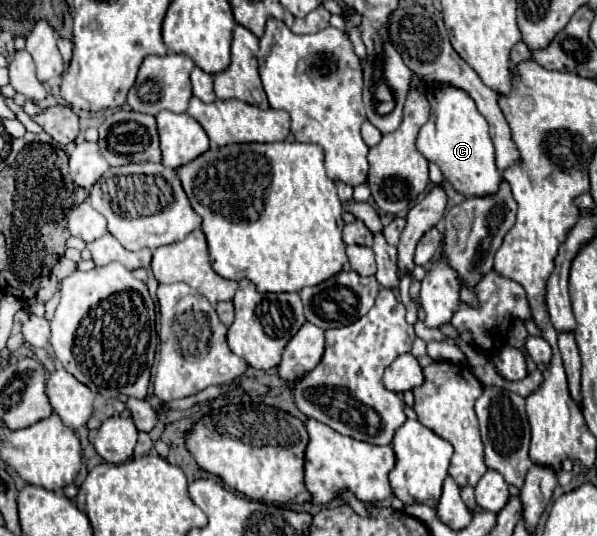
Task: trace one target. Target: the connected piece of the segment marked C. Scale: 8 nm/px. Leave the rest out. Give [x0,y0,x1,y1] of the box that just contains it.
[417,80,501,196]

